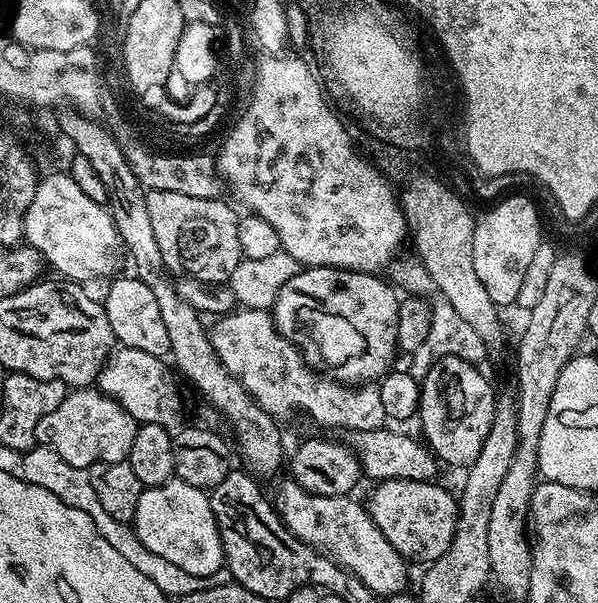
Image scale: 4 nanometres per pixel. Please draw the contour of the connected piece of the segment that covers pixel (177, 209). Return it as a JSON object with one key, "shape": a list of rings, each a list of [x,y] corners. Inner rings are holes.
{"shape":[[[148,192],[145,195],[146,210],[150,210],[150,227],[169,273],[177,277],[202,278],[202,282],[227,282],[242,257],[238,246],[238,212],[225,200],[190,198],[190,194],[169,192]]]}

